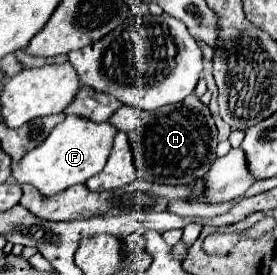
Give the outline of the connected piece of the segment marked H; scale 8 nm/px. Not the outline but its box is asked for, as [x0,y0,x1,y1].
[109,95,217,185]

